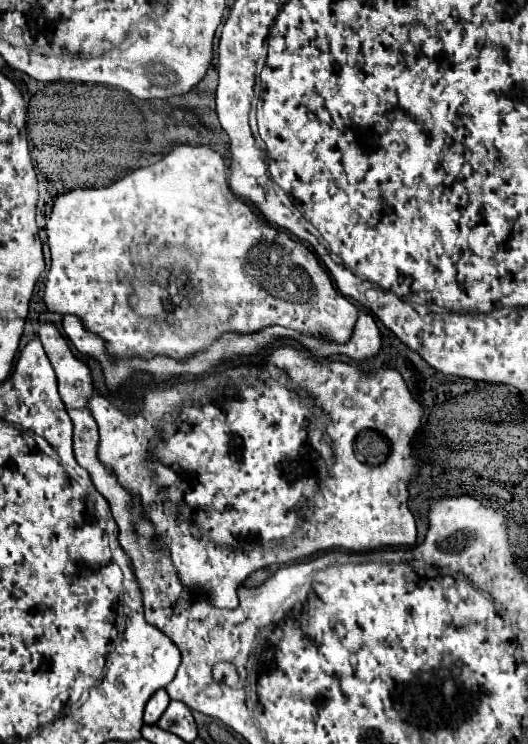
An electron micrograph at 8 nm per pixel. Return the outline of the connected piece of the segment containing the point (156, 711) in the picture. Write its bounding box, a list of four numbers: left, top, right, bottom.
[143,690,171,724]

